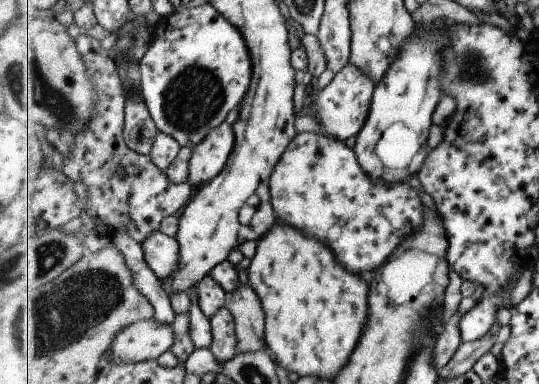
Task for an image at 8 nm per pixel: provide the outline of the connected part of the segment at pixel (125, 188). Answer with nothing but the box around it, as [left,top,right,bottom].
[58,33,194,243]

